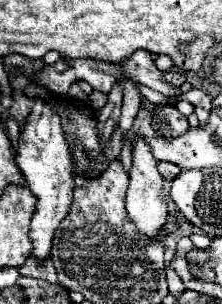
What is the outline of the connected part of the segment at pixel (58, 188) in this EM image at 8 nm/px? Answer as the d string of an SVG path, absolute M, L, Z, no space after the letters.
M37 100L25 128L21 130L19 148L17 148L17 166L21 168L31 192L39 200L31 220L29 238L33 242L33 256L39 262L45 262L51 252L53 234L61 224L61 220L69 214L69 206L73 202L73 188L75 188L73 170L71 170L71 152L69 146L65 146L61 120L45 100Z

